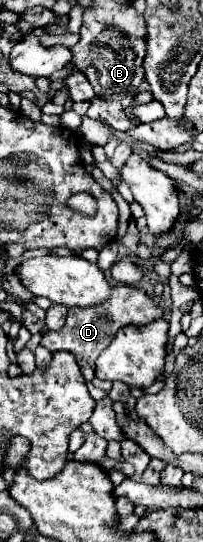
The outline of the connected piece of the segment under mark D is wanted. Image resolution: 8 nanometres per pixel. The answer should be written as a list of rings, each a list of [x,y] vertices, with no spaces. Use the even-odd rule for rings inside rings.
[[[117,284],[113,296],[97,306],[91,308],[69,308],[69,316],[65,326],[59,332],[45,332],[41,338],[41,346],[51,350],[51,352],[71,352],[81,368],[81,374],[87,382],[91,382],[95,378],[95,360],[97,356],[111,344],[111,340],[115,338],[117,330],[121,326],[127,324],[147,324],[153,322],[157,318],[163,316],[163,308],[153,302],[145,290],[141,288],[133,288],[133,286],[125,286],[125,284]],[[115,296],[119,296],[119,300],[115,300]]]

